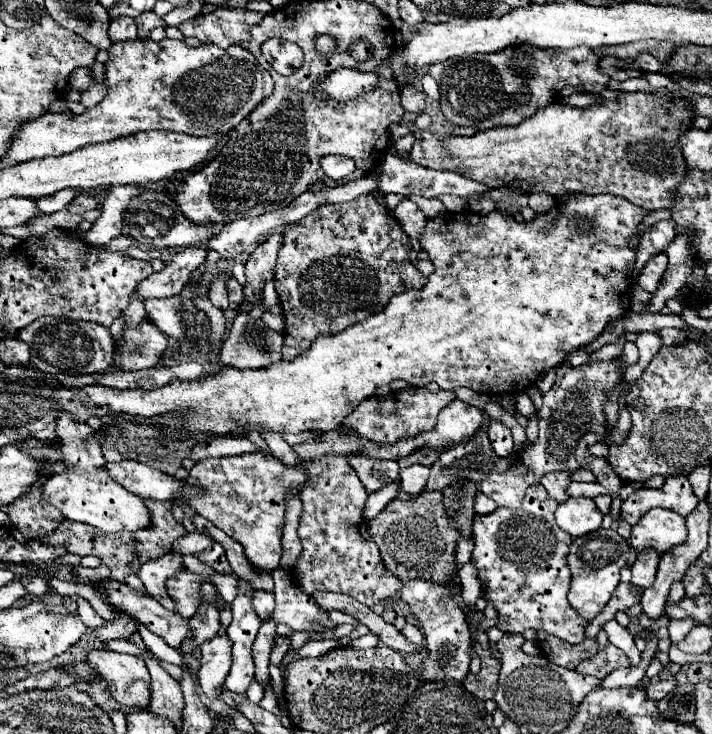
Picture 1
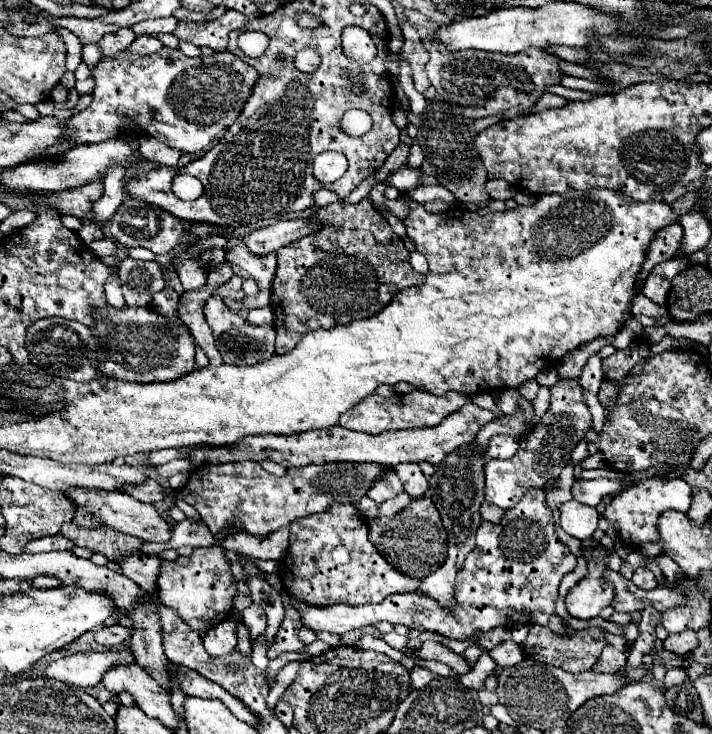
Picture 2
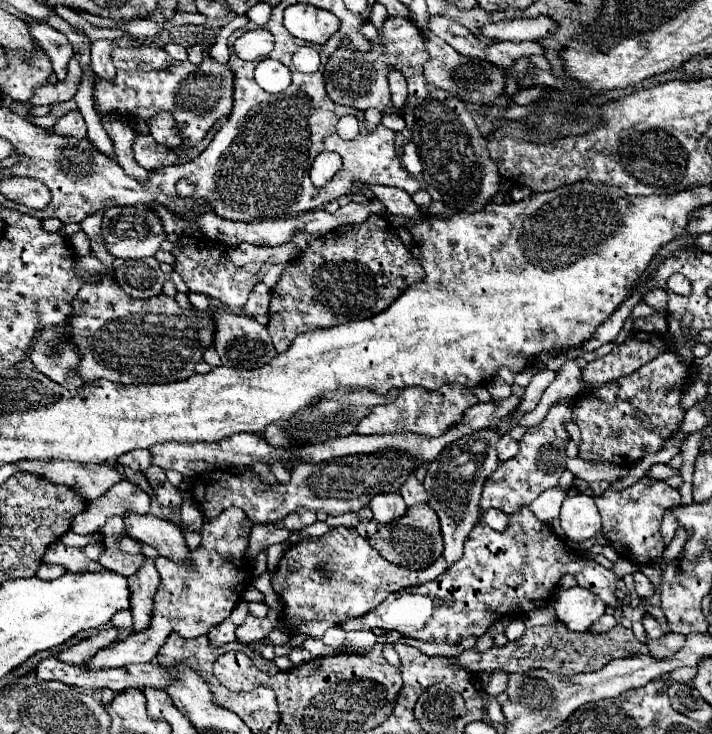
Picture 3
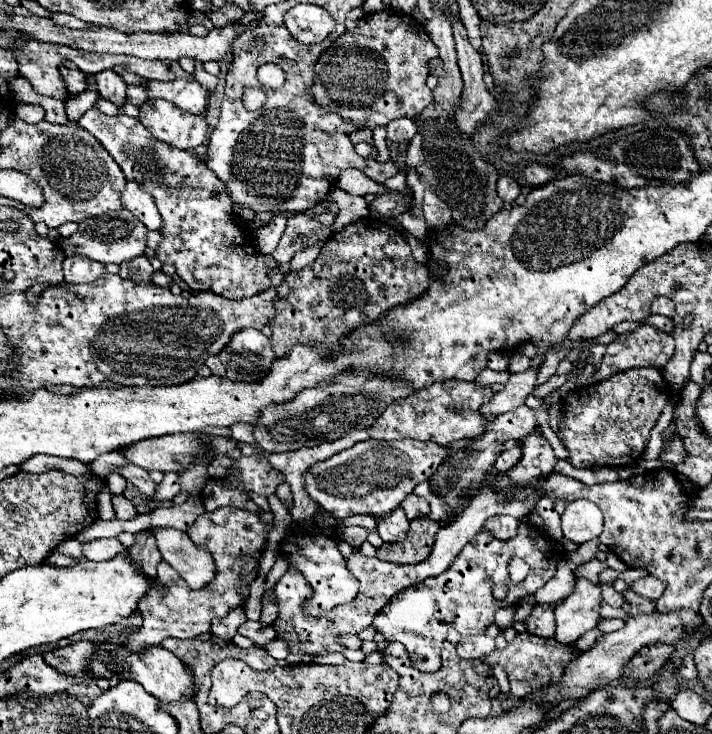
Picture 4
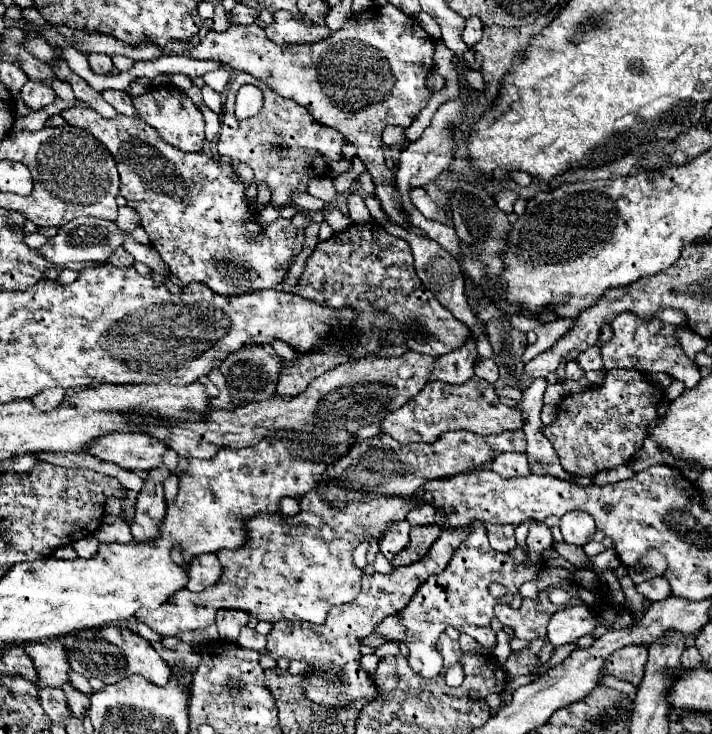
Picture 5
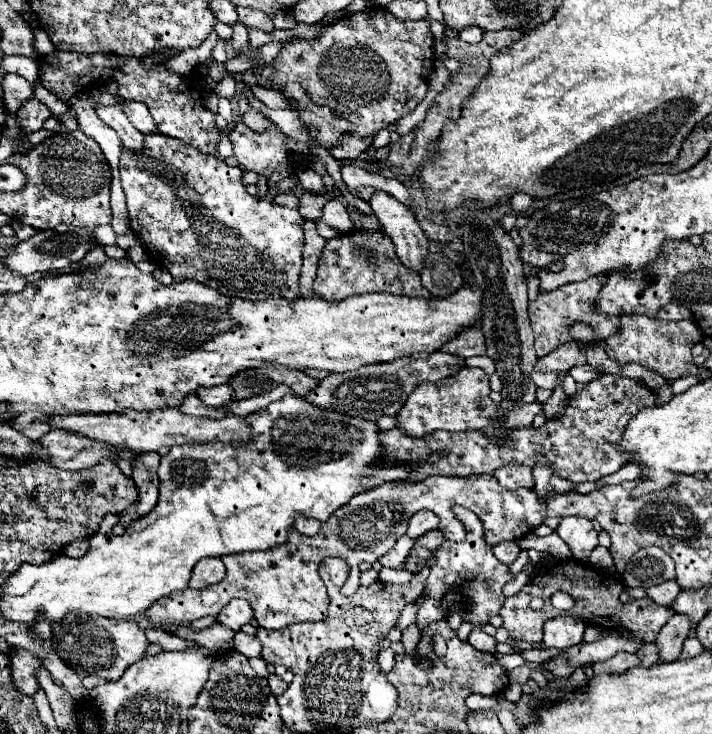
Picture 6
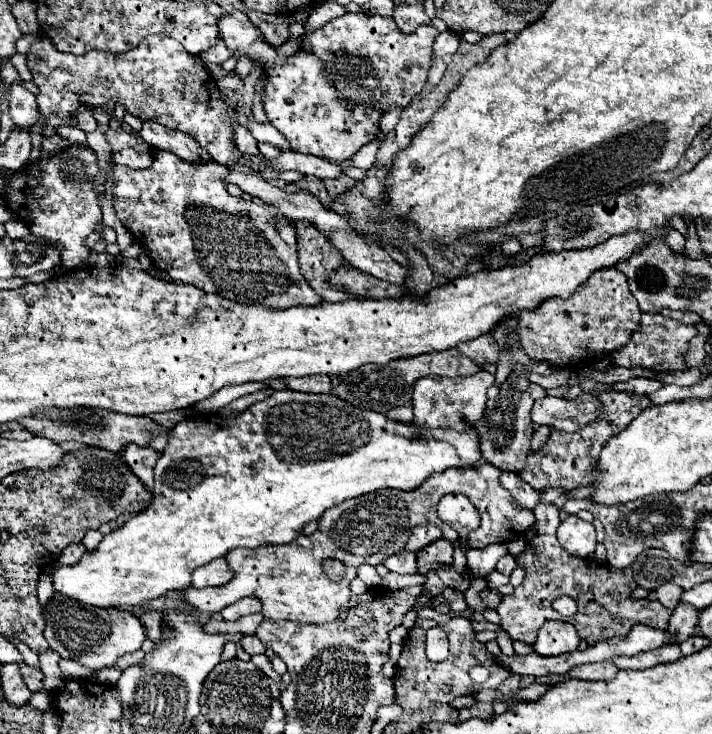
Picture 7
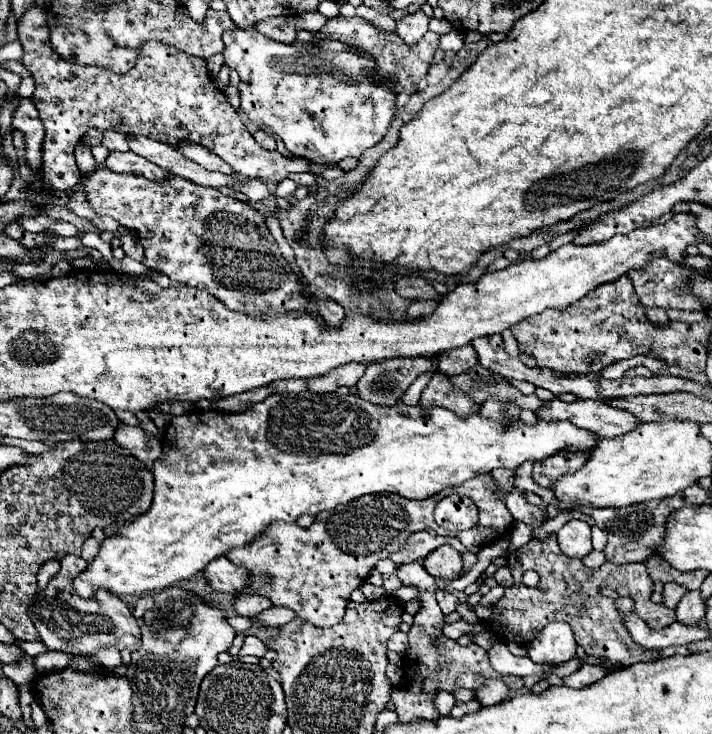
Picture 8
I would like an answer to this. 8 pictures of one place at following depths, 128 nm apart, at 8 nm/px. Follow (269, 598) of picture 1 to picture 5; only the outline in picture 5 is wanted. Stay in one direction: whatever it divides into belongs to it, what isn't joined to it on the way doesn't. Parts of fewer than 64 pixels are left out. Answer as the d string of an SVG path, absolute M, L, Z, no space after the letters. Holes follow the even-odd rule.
M244 626L244 628L240 630L240 636L238 636L236 644L242 646L242 648L250 648L250 650L258 650L258 652L262 652L262 650L266 648L266 636L262 636L262 634L254 632L252 628Z

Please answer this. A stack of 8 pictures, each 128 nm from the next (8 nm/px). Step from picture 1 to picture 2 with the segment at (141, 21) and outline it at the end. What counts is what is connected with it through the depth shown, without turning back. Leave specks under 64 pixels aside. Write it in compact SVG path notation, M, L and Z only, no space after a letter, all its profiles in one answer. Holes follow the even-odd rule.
M138 36L130 48L126 52L130 54L142 54L142 56L148 56L148 54L154 54L162 48L162 42L156 38L156 36Z

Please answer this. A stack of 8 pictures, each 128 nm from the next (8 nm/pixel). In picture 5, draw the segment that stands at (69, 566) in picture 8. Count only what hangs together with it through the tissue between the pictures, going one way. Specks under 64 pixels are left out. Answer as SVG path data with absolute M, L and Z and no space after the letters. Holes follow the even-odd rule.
M86 536L82 540L76 540L76 544L72 544L72 548L76 550L76 554L80 558L90 558L90 556L96 556L98 552L98 540L94 536ZM104 626L104 628L88 628L88 630L84 628L76 634L62 636L62 642L68 652L70 668L82 674L84 678L94 676L104 684L116 684L124 676L132 676L132 674L140 674L154 684L166 684L170 678L168 664L150 646L150 642L126 626Z

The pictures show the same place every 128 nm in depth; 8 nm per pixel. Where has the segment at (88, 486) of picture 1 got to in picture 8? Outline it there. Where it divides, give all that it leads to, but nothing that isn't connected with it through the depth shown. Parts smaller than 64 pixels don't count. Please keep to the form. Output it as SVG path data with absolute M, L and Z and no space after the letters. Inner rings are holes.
M226 556L212 560L204 568L204 574L206 574L206 578L214 590L228 592L232 596L238 594L240 590L244 590L250 582L250 572L244 566L232 564Z

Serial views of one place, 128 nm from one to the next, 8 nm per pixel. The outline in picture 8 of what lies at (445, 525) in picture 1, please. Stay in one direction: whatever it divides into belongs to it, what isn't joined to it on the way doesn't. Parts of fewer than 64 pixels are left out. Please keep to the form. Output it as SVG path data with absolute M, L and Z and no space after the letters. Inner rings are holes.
M440 546L440 548L436 548L436 552L428 554L422 560L422 566L434 578L454 580L454 578L460 578L464 574L462 554L458 550L454 550L452 546Z

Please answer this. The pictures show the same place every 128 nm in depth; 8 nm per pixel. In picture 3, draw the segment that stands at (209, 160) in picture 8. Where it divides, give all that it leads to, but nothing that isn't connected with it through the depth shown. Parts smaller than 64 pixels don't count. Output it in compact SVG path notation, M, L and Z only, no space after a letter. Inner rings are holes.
M96 40L92 44L92 70L102 80L114 80L116 68L112 64L112 52L114 42L112 40Z

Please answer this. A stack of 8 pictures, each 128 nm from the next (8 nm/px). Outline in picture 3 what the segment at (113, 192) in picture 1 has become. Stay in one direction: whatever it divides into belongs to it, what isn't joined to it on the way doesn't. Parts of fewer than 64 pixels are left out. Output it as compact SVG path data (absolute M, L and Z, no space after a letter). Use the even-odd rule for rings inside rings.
M72 234L70 238L68 238L68 242L70 242L70 248L72 248L72 252L76 254L76 256L86 256L86 254L90 254L90 238L86 236L86 234Z

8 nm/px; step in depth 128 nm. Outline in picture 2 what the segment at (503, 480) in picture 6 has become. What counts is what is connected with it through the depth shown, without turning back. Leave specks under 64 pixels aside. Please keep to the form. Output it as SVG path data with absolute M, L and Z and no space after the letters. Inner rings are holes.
M494 436L488 444L490 458L506 460L506 458L512 458L516 454L516 450L518 450L518 440L512 436Z

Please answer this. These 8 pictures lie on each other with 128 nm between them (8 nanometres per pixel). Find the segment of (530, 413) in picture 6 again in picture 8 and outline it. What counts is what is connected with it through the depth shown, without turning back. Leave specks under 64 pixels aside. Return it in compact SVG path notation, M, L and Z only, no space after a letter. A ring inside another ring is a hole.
M554 398L544 408L540 408L536 416L544 420L572 420L578 428L592 430L602 438L616 438L628 434L642 422L640 418L624 410L612 408L600 400L562 402Z

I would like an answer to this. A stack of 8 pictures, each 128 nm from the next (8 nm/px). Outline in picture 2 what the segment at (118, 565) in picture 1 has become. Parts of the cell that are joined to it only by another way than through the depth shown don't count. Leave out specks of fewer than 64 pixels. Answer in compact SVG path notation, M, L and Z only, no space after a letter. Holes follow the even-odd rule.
M68 522L64 524L62 534L68 536L76 546L84 546L84 548L90 548L92 552L100 552L112 562L120 562L122 554L138 552L138 544L140 544L138 538L104 528L104 526L96 530L84 530Z

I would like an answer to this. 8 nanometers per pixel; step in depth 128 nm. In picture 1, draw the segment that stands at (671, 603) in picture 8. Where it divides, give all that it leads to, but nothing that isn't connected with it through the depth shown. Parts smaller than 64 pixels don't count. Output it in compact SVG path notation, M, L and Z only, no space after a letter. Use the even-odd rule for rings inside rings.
M646 550L646 552L638 552L638 558L634 562L632 570L632 584L640 586L640 588L648 588L654 584L656 578L656 570L658 570L658 560L660 554L654 550Z

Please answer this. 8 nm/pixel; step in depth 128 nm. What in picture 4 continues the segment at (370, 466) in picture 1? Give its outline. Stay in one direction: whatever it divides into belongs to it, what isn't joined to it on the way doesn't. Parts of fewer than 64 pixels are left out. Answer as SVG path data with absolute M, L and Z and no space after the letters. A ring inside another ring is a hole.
M396 508L384 522L380 522L378 534L384 540L384 544L394 544L394 542L404 540L404 536L408 534L408 528L410 528L410 522L404 516L404 510Z

